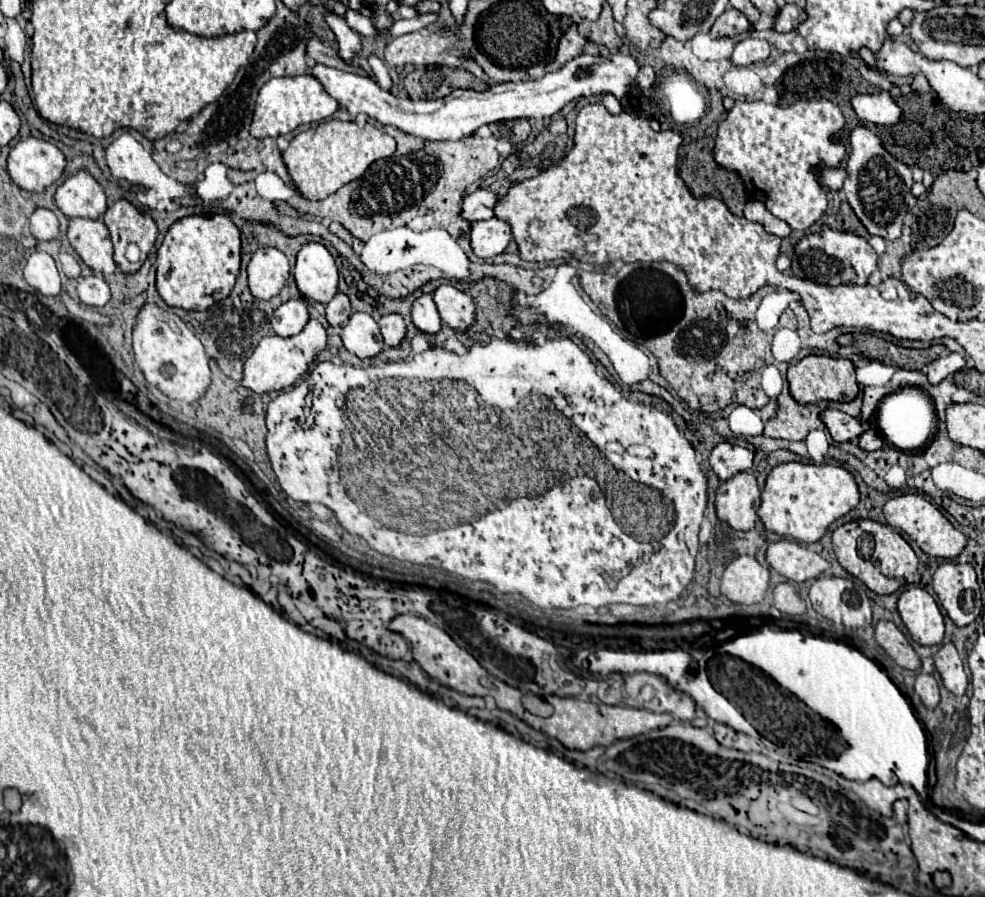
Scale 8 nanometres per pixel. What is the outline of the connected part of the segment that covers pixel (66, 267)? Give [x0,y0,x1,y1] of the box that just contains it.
[59,252,81,278]

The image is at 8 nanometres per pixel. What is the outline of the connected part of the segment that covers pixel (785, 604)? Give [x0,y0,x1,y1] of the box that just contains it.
[773,582,805,616]

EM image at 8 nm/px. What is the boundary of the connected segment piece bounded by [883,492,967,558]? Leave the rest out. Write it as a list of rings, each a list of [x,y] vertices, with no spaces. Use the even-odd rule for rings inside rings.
[[[907,492],[907,494],[901,494],[901,496],[887,500],[883,506],[883,514],[885,514],[889,526],[909,534],[909,538],[915,540],[917,546],[929,556],[957,558],[967,544],[967,538],[927,498],[923,498],[917,492]]]

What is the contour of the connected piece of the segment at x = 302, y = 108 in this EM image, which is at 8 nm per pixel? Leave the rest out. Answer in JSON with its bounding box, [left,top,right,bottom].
[251,76,339,138]

